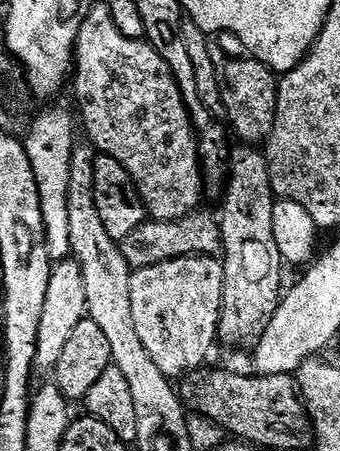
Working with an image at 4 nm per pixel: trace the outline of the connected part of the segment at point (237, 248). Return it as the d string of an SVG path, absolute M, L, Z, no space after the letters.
M237 146L229 153L229 179L223 185L223 197L225 201L221 204L221 212L219 211L219 223L221 226L221 256L225 265L225 281L223 282L223 302L221 303L221 321L217 327L220 343L225 344L249 344L256 345L257 339L263 334L263 330L267 330L267 322L271 322L271 318L275 314L277 305L281 303L283 295L283 287L281 288L281 268L283 269L283 261L279 254L279 246L275 246L275 234L271 227L271 214L275 197L273 187L271 186L271 174L269 173L269 159L266 158L264 151L257 146Z

